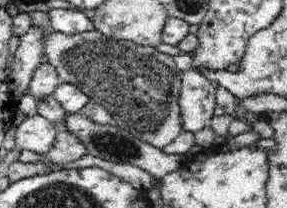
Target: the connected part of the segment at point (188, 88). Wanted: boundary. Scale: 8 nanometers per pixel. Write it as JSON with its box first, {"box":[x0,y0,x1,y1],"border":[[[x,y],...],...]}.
{"box":[178,69,216,134],"border":[[[197,69],[179,73],[182,83],[180,83],[178,106],[180,106],[182,131],[194,134],[212,123],[216,109],[216,88],[206,75],[200,74]]]}

